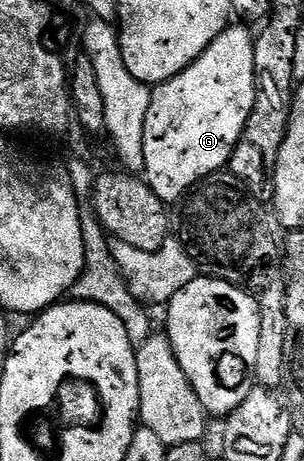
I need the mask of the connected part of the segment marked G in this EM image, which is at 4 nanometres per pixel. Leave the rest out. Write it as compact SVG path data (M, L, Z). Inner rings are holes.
M231 25L187 69L166 83L152 88L151 105L147 109L147 125L143 129L144 182L166 205L176 204L189 190L209 175L218 174L228 164L231 153L247 125L247 117L255 105L257 74L255 73L255 35L245 27Z

